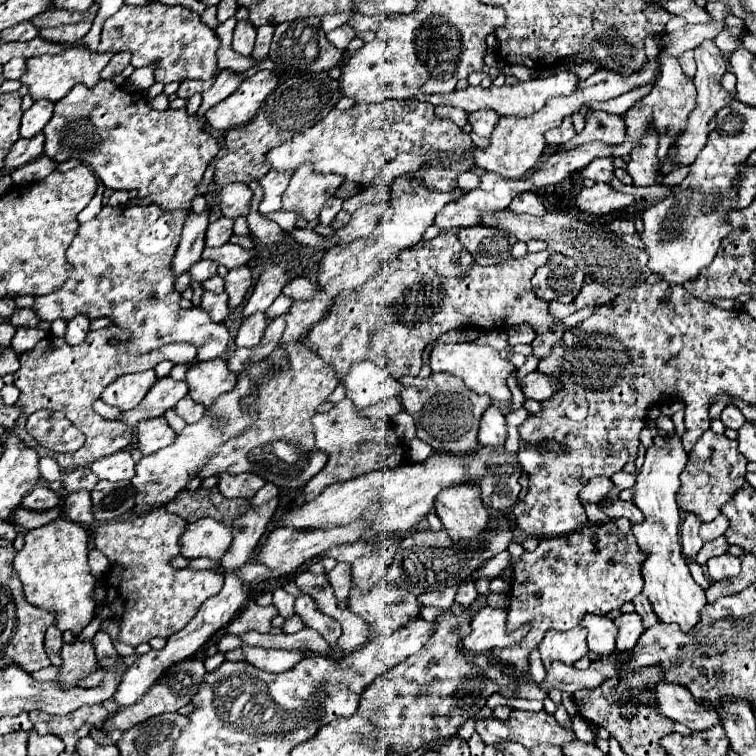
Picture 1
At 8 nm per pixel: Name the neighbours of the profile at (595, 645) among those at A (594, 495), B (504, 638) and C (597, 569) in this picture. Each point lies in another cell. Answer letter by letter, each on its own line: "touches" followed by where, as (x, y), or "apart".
A: apart
B: apart
C: touches (592, 613)

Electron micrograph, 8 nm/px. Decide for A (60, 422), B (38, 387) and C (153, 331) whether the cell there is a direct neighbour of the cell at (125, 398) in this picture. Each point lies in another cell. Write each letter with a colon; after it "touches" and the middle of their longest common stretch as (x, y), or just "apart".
A: apart
B: touches (122, 375)
C: apart

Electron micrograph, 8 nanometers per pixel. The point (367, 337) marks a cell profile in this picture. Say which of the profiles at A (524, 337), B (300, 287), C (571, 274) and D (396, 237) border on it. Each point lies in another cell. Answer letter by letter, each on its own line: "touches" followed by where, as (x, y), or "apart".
A: touches (526, 324)
B: apart
C: touches (532, 285)
D: touches (365, 280)

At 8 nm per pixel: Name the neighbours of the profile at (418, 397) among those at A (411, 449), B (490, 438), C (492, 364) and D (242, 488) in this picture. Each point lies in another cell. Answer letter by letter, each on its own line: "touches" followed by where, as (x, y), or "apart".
A: touches (426, 442)
B: touches (478, 424)
C: touches (465, 384)
D: apart

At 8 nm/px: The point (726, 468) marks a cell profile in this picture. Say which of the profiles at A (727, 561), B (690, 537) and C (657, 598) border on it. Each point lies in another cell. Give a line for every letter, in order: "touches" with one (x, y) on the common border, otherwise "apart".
A: apart
B: touches (694, 514)
C: touches (679, 484)

